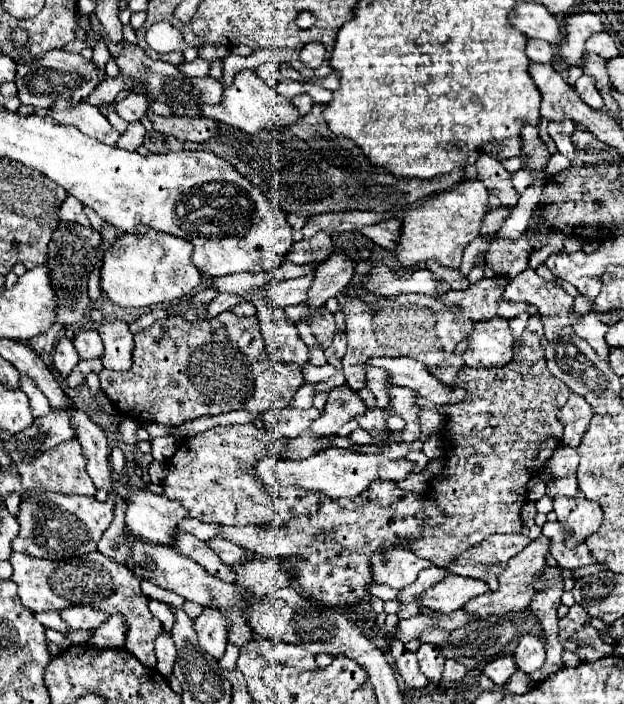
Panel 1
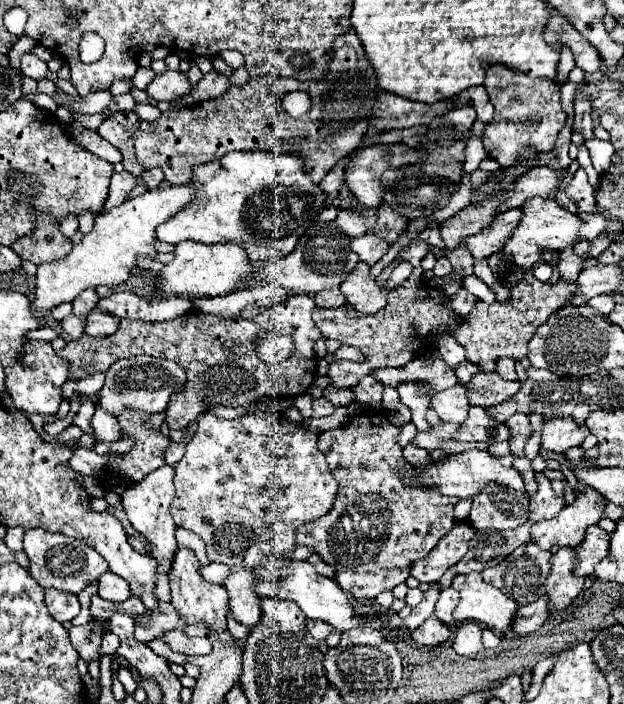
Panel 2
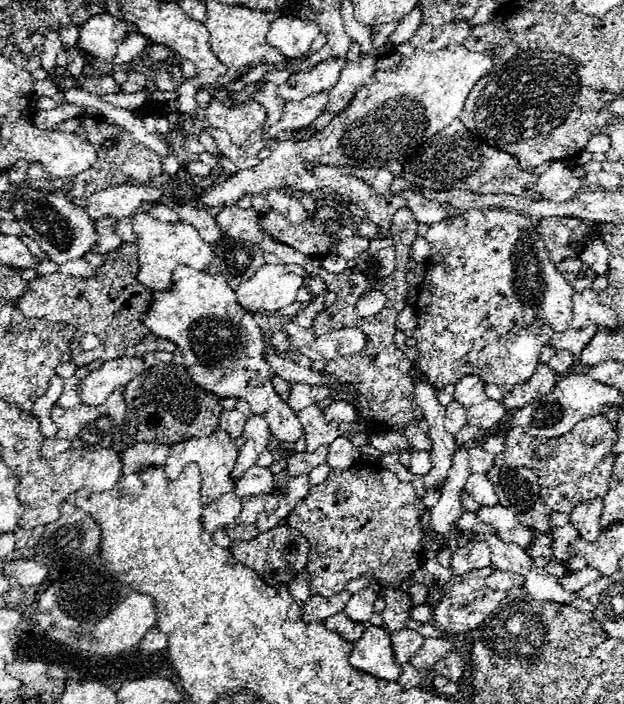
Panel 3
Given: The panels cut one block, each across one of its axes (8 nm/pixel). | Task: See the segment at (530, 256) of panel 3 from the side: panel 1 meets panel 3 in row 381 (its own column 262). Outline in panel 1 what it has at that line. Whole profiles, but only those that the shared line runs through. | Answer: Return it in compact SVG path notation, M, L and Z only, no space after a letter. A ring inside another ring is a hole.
M256 424L214 426L178 444L176 454L166 464L168 474L162 482L164 494L170 500L178 500L190 516L200 522L226 526L284 526L290 520L286 500L272 500L262 480L246 470L254 468L264 456L284 458L282 450L286 448L286 438L276 438Z

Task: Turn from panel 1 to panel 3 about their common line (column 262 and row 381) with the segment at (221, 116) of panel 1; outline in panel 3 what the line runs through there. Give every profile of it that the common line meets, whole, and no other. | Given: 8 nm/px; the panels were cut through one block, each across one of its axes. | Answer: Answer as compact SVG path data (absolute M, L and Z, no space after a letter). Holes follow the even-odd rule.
M120 356L104 362L100 368L92 370L80 380L80 398L88 406L100 406L114 392L122 390L132 378L136 378L144 368L138 356Z

